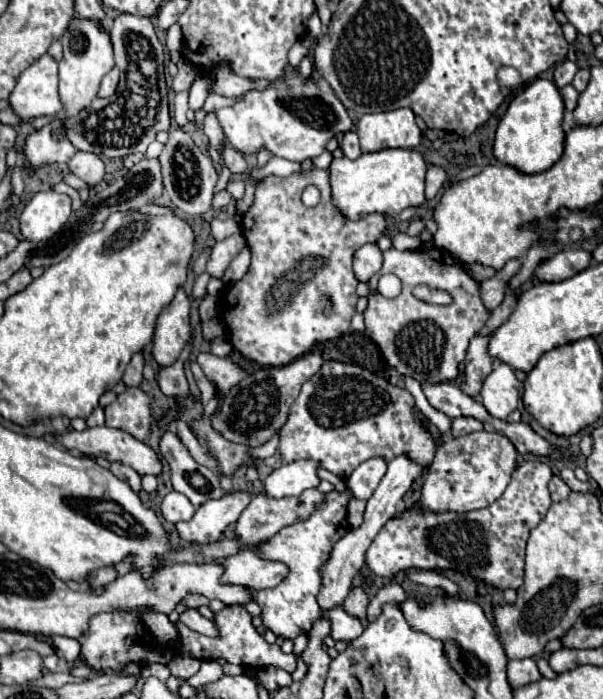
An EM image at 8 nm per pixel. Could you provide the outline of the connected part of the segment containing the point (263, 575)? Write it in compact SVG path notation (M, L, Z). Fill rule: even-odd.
M241 549L241 553L233 553L233 557L225 557L215 563L225 569L221 575L223 585L241 585L253 591L275 587L287 575L287 567L283 563L261 559L251 549Z

